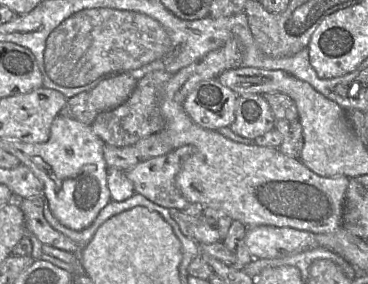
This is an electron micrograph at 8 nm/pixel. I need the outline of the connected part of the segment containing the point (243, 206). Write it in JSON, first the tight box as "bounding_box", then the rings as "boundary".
{"bounding_box":[158,40,350,234],"boundary":[[[229,40],[221,48],[178,70],[161,91],[158,105],[164,119],[164,127],[159,131],[162,140],[167,142],[172,150],[184,145],[195,147],[195,152],[182,162],[176,175],[175,184],[179,192],[189,203],[222,210],[246,227],[260,225],[291,227],[314,234],[330,233],[342,227],[343,203],[350,178],[321,177],[306,167],[300,159],[288,157],[278,148],[234,142],[216,130],[198,126],[184,111],[182,106],[184,99],[199,82],[217,78],[223,71],[241,67],[241,59],[237,42]]]}

